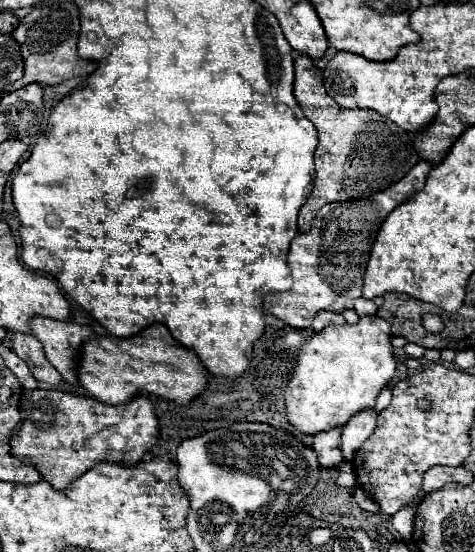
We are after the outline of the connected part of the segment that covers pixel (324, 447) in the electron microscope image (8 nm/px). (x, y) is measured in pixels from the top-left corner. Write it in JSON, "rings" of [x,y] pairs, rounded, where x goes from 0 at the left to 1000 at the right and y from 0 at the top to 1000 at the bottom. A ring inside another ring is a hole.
{"rings":[[[718,774],[693,777],[684,784],[667,784],[667,792],[638,792],[638,799],[651,803],[651,810],[659,810],[667,817],[667,832],[672,832],[676,846],[697,850],[722,835],[714,792],[718,792]]]}

